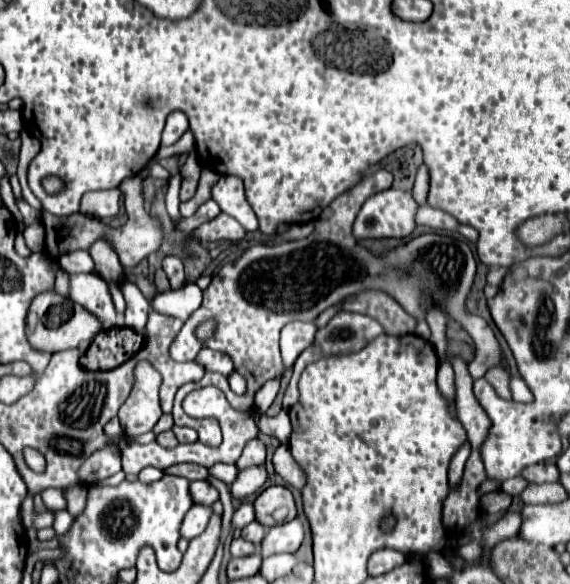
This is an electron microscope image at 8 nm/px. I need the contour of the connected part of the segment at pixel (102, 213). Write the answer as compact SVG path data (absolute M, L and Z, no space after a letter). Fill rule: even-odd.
M109 189L109 191L95 191L87 193L81 199L81 213L95 217L95 219L109 219L119 213L119 199L121 191L119 189Z

